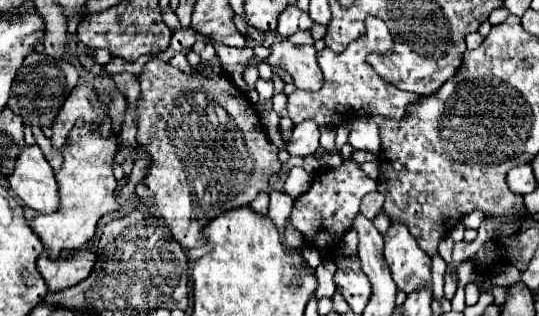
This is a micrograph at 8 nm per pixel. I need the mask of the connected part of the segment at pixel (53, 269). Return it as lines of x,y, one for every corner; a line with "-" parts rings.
80,249
66,259
64,257
50,259
42,255
38,259
38,271
46,279
50,293
58,293
84,281
90,275
94,263
96,263
96,253
88,249

